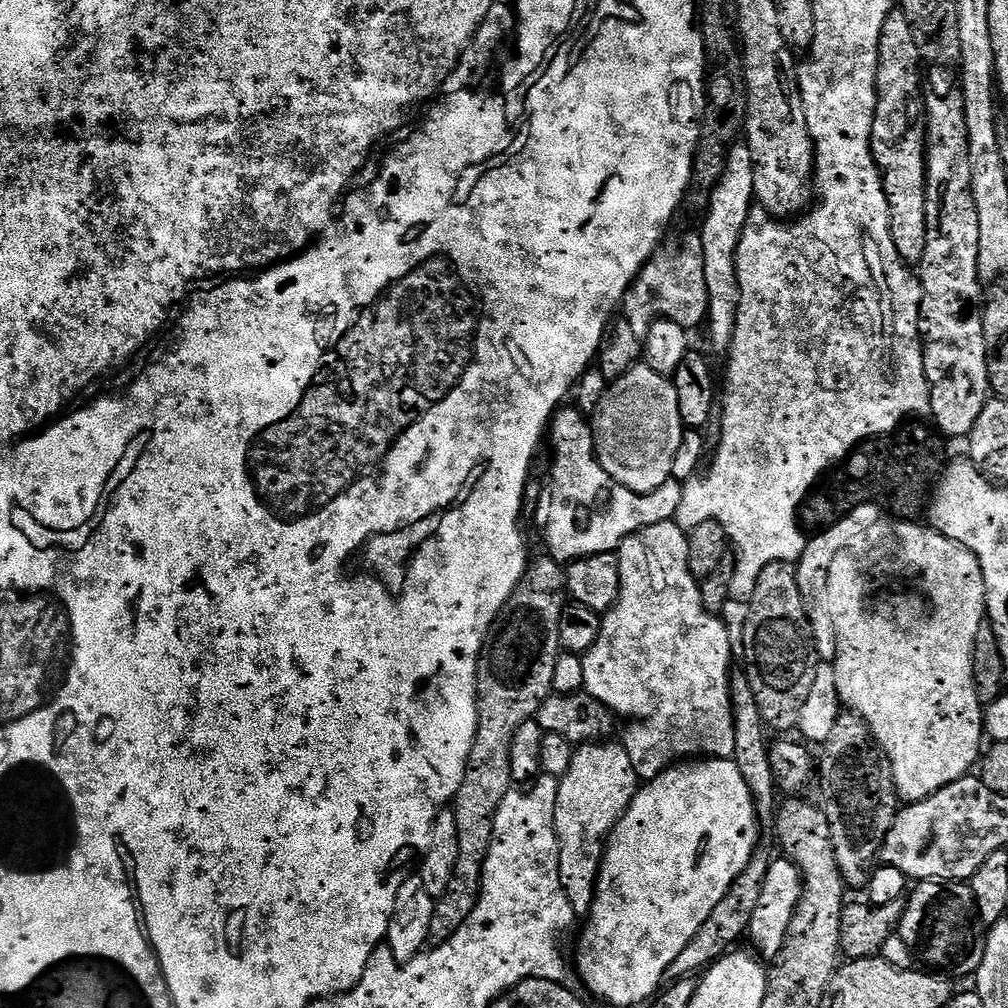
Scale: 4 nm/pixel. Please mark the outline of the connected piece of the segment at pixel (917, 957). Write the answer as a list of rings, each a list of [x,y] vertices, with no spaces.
[[[925,880],[917,883],[907,897],[898,934],[902,942],[910,946],[913,961],[933,974],[972,978],[980,969],[986,925],[980,920],[974,894],[967,883],[959,880]]]

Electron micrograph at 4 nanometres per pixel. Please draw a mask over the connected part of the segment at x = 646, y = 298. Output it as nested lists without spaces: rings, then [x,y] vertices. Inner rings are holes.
[[[695,231],[688,232],[681,244],[670,240],[661,243],[624,296],[623,319],[630,322],[634,334],[640,337],[645,336],[655,320],[678,322],[678,326],[695,330],[708,318],[706,270],[702,262],[702,242],[699,235]]]

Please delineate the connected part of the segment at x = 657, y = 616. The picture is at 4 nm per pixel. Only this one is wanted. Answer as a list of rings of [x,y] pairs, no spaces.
[[[667,520],[654,526],[646,526],[623,540],[618,549],[620,557],[620,593],[616,605],[603,613],[600,621],[598,642],[590,646],[588,652],[583,653],[582,674],[584,675],[583,691],[590,693],[598,702],[602,702],[617,717],[625,716],[628,720],[637,720],[640,724],[632,724],[624,732],[622,743],[626,754],[630,754],[630,762],[634,762],[634,770],[641,781],[647,782],[658,778],[666,769],[677,762],[687,761],[689,758],[711,758],[726,760],[734,754],[734,722],[732,721],[732,699],[730,698],[730,682],[734,665],[732,665],[732,636],[726,625],[720,621],[721,617],[715,612],[708,612],[702,602],[700,586],[690,574],[688,565],[688,532],[672,520]]]

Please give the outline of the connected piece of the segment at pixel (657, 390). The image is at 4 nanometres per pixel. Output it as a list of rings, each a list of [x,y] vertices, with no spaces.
[[[643,362],[635,364],[622,378],[611,381],[595,412],[591,413],[592,441],[596,447],[596,460],[622,486],[635,492],[653,492],[672,479],[674,454],[682,446],[685,426],[678,414],[678,390],[669,377],[654,374]]]

